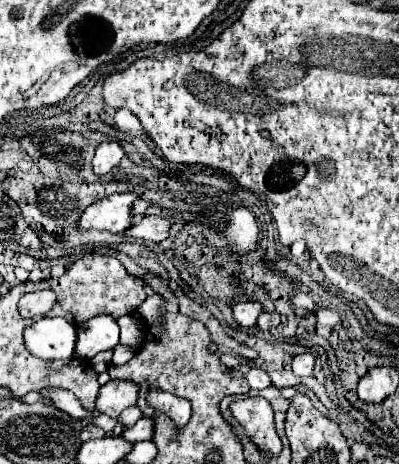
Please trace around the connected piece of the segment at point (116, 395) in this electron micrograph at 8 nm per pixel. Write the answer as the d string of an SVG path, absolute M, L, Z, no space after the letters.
M128 379L108 381L102 387L102 395L98 395L98 413L106 413L118 419L126 407L136 405L138 391L140 389L134 381L128 381Z

